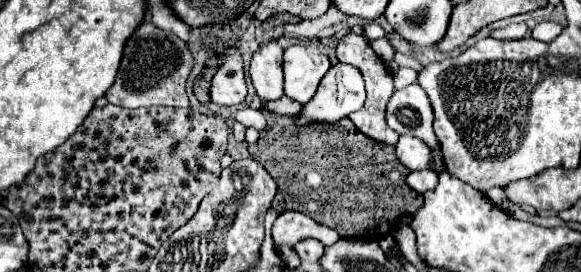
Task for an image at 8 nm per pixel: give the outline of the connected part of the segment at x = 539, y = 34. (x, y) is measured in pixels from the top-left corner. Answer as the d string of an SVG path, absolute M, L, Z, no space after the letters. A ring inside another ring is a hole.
M543 21L539 25L535 25L535 29L531 31L531 37L535 39L541 39L541 41L553 41L559 33L563 31L563 27L559 23L553 23L553 21Z

